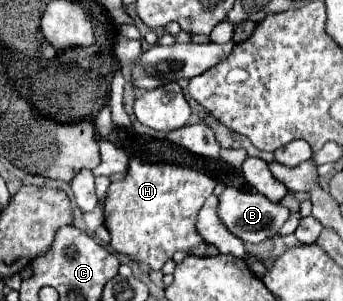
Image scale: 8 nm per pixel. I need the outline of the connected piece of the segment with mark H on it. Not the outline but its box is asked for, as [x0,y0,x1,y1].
[104,159,216,271]

